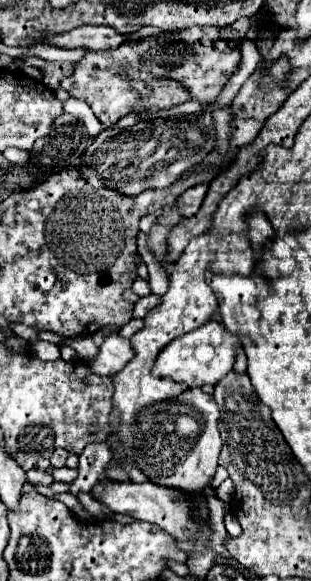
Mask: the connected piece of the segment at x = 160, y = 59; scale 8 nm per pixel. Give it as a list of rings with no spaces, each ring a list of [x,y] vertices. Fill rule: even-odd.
[[[194,26],[170,32],[168,36],[148,36],[138,42],[124,42],[116,50],[86,52],[84,58],[74,64],[72,74],[62,78],[60,86],[70,96],[84,100],[106,128],[112,128],[122,116],[134,112],[136,106],[142,104],[142,96],[132,88],[132,82],[144,82],[146,86],[152,86],[156,80],[180,82],[192,100],[202,104],[200,112],[206,112],[208,106],[216,102],[228,80],[238,72],[242,60],[240,44],[246,40],[216,38],[222,30],[224,28],[218,26]]]

